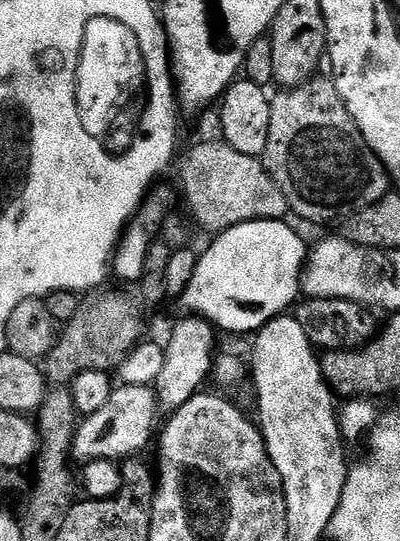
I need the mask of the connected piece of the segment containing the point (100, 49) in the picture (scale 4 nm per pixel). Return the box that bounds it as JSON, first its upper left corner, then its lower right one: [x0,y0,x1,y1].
[76,18,144,140]

